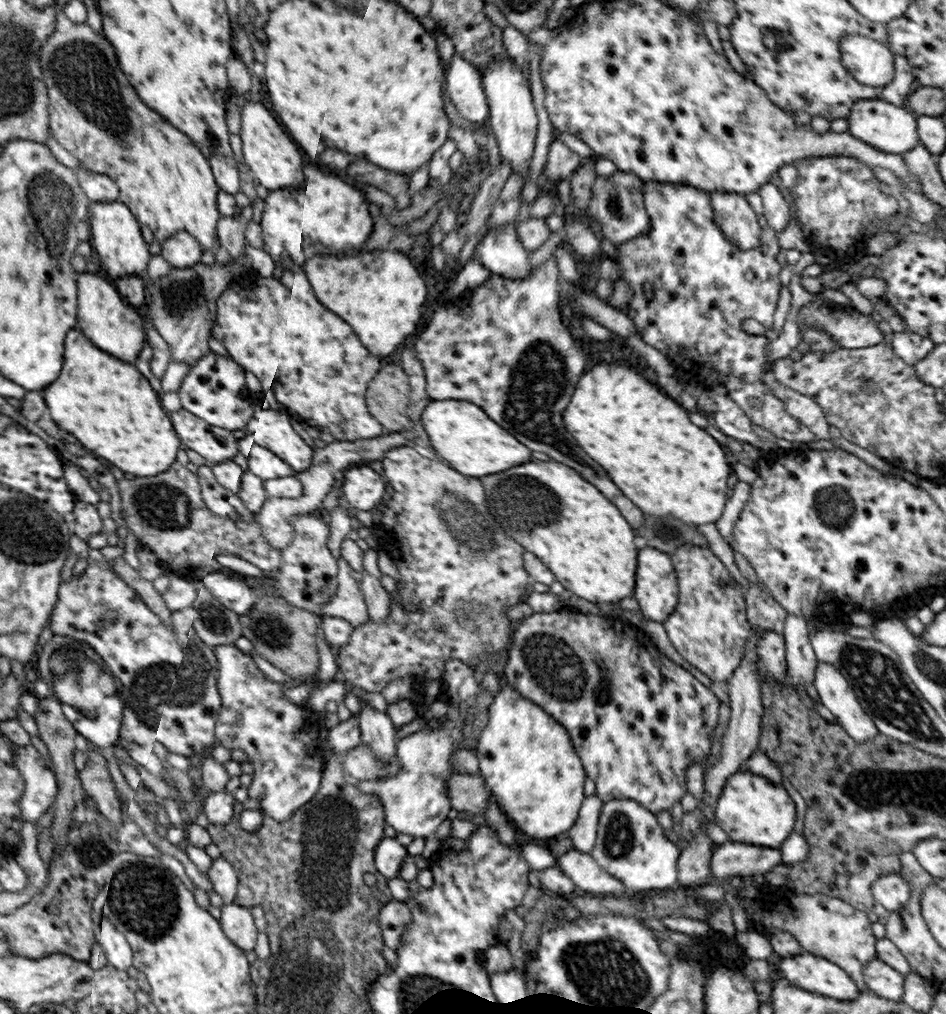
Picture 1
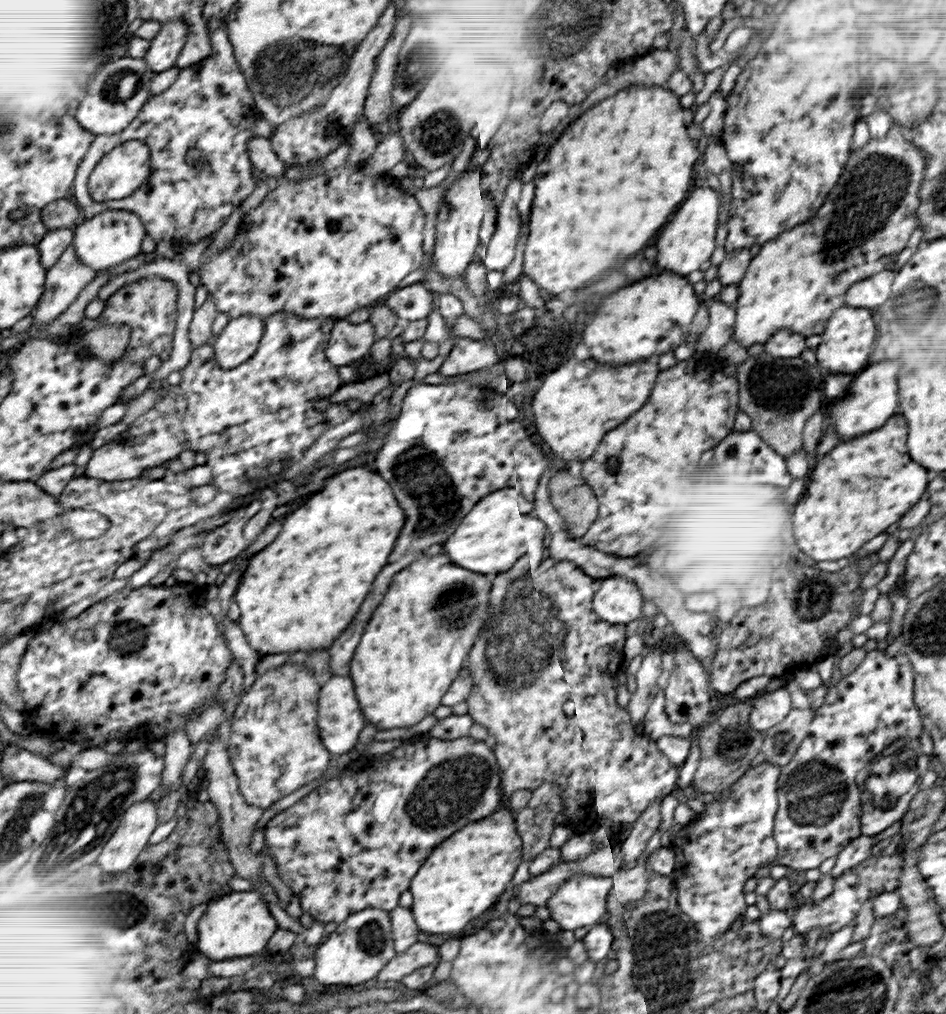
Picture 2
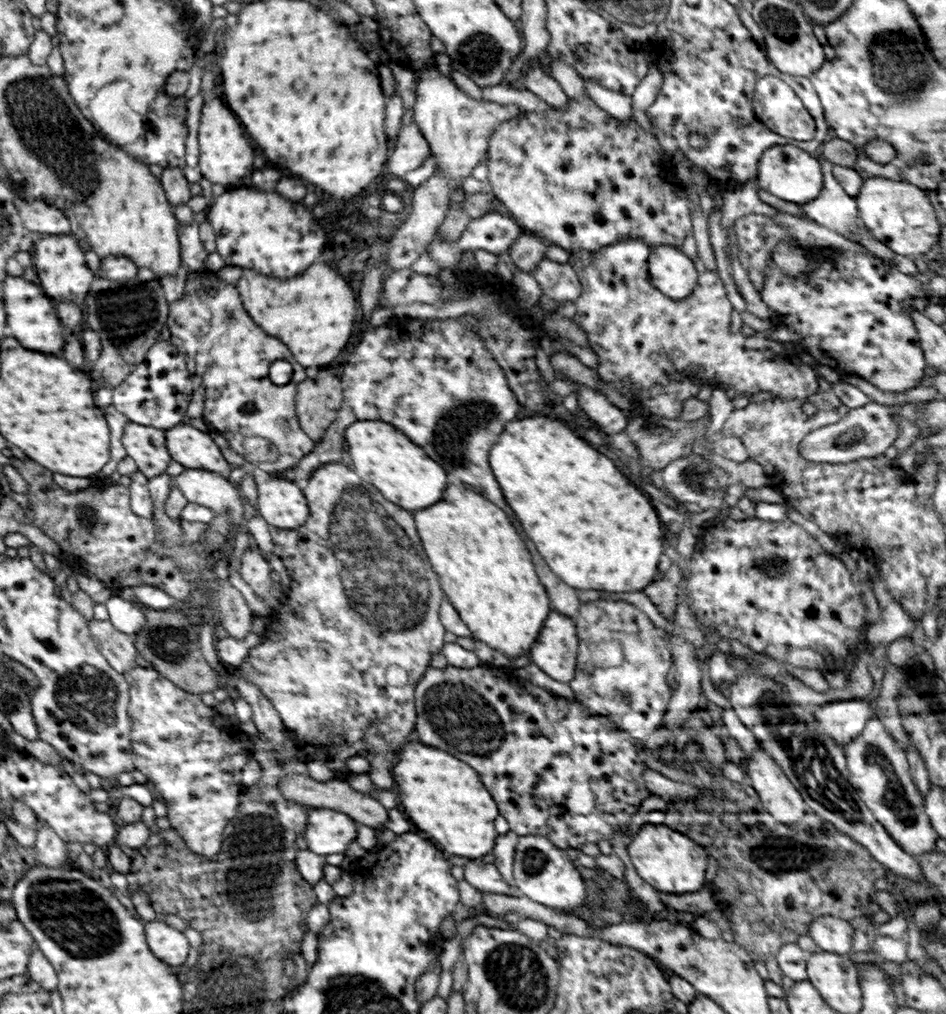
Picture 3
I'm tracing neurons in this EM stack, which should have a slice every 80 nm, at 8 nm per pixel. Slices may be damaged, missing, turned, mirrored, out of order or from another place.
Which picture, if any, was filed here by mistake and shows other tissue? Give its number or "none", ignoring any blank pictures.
none

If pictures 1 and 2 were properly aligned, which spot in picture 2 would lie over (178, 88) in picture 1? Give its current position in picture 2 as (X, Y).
(777, 189)

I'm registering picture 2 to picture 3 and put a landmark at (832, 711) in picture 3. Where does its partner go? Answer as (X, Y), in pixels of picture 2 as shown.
(66, 768)

